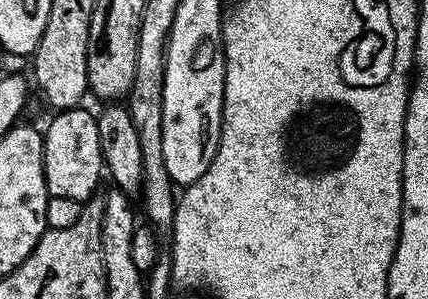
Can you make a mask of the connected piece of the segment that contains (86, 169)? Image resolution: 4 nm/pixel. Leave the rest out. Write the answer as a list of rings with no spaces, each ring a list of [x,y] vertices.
[[[70,109],[54,114],[49,128],[44,128],[45,141],[45,184],[52,197],[84,201],[103,179],[103,160],[99,145],[97,115],[94,112]]]

